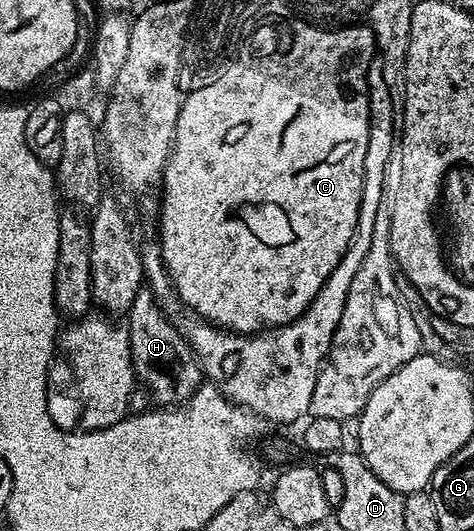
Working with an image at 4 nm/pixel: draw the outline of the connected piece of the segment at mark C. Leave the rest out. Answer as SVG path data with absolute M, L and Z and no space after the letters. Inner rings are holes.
M343 24L338 28L324 28L317 25L313 30L291 30L287 34L278 35L277 41L263 42L261 48L253 48L252 54L243 54L241 60L235 68L230 69L226 77L220 82L215 82L214 86L205 84L189 95L183 103L181 110L177 113L177 132L171 147L171 158L167 162L167 167L163 173L163 197L157 215L159 221L159 246L157 252L163 258L163 267L167 270L171 282L175 286L175 291L181 296L181 300L189 309L197 311L199 315L211 322L214 326L222 326L224 330L233 330L236 334L253 334L264 328L274 328L284 326L293 320L297 320L297 316L301 316L309 308L309 304L313 304L313 300L317 296L317 292L321 292L321 288L325 284L325 280L333 272L333 268L337 268L337 264L341 260L341 256L345 256L345 252L349 248L349 244L355 235L357 228L357 216L361 208L361 192L363 191L363 181L365 180L365 148L369 148L369 96L367 95L367 73L372 62L376 61L377 51L375 48L375 37L371 31L370 25L362 24ZM264 102L265 105L271 106L271 114L258 114L259 105Z

